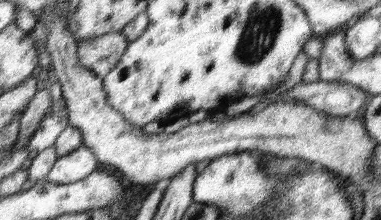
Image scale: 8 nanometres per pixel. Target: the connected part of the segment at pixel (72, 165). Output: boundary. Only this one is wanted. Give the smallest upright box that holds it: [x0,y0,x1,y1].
[45,146,99,184]

